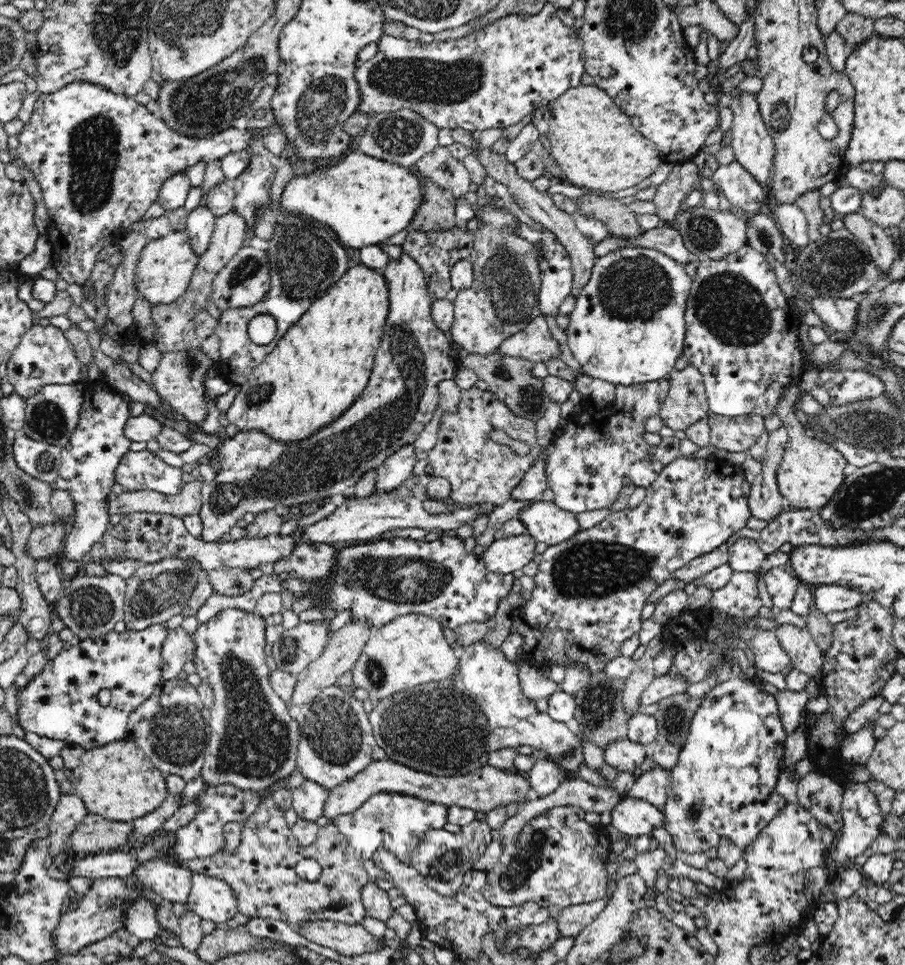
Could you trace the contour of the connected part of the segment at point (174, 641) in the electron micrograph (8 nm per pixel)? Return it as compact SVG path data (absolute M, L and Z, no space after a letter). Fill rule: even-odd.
M182 626L169 632L161 648L163 680L178 677L182 672L182 666L191 659L194 648L193 639Z

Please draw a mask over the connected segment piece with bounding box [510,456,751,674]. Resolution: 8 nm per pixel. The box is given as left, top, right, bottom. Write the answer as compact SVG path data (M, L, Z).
M680 456L676 460L665 465L658 474L658 478L646 488L646 496L638 506L634 508L624 508L620 511L610 513L603 521L595 526L578 530L572 538L566 538L558 544L547 546L546 551L542 554L542 561L538 564L538 572L534 575L535 586L532 590L532 598L525 602L524 605L518 606L515 610L515 622L510 628L510 636L518 634L524 638L520 644L519 656L522 662L528 662L534 666L535 661L545 663L545 665L560 665L564 672L568 667L576 667L584 669L588 674L602 673L606 663L609 663L619 654L620 646L626 642L628 638L634 636L641 630L642 609L648 602L648 598L663 583L673 577L678 570L688 565L694 558L699 558L704 554L710 553L721 544L724 544L740 528L744 528L748 524L751 512L748 504L748 492L750 492L750 483L743 478L742 468L733 465L730 461L724 461L716 456L707 458L692 458L689 456Z

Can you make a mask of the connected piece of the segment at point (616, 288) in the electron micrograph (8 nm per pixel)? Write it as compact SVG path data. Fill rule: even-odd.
M634 247L629 249L618 249L614 252L608 253L606 256L596 259L594 266L592 266L592 274L596 278L598 284L598 292L596 298L592 298L588 294L588 284L582 286L582 290L578 296L575 297L575 307L570 315L570 322L565 332L567 333L567 342L572 355L578 361L584 374L592 376L594 378L600 378L606 382L612 384L620 384L622 386L630 386L634 383L654 382L660 378L665 378L672 371L676 370L674 365L678 359L683 355L686 323L685 312L687 300L690 294L692 277L686 273L684 265L680 262L676 262L673 258L670 258L667 254L660 252L659 250Z

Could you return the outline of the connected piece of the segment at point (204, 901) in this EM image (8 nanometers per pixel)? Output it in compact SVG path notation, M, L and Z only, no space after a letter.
M202 873L191 875L191 891L186 905L204 920L212 920L218 926L223 926L239 912L230 885L221 878Z

